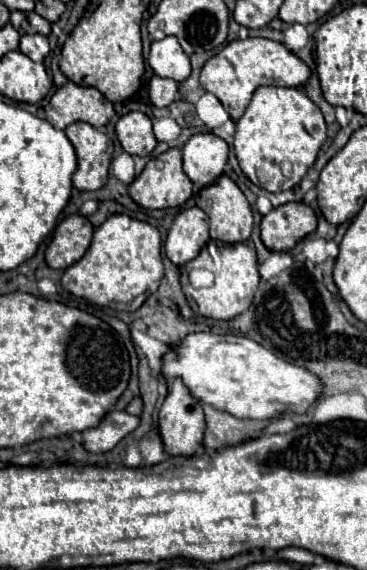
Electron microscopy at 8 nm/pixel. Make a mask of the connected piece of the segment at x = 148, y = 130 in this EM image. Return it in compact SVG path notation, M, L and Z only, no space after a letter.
M131 111L131 113L123 115L117 121L115 131L117 131L117 137L119 137L123 149L129 155L145 157L157 145L157 139L153 135L153 123L151 123L151 119L145 113Z

